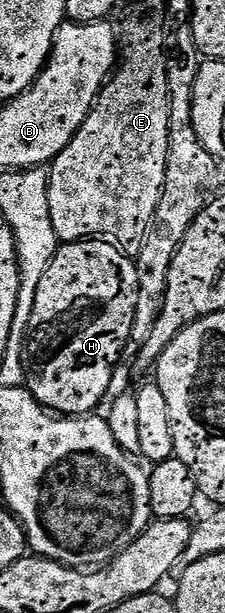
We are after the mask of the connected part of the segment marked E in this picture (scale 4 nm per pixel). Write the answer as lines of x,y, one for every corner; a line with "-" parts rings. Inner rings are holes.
152,18
129,20
128,27
122,30
122,46
128,49
128,59
125,62
123,59
119,70
108,79
88,119
68,147
50,163
50,220
54,220
54,232
61,243
111,240
132,252
144,245
152,229
158,200
162,200
162,188
166,184
172,111
168,93
170,58
164,55
165,27
161,26

